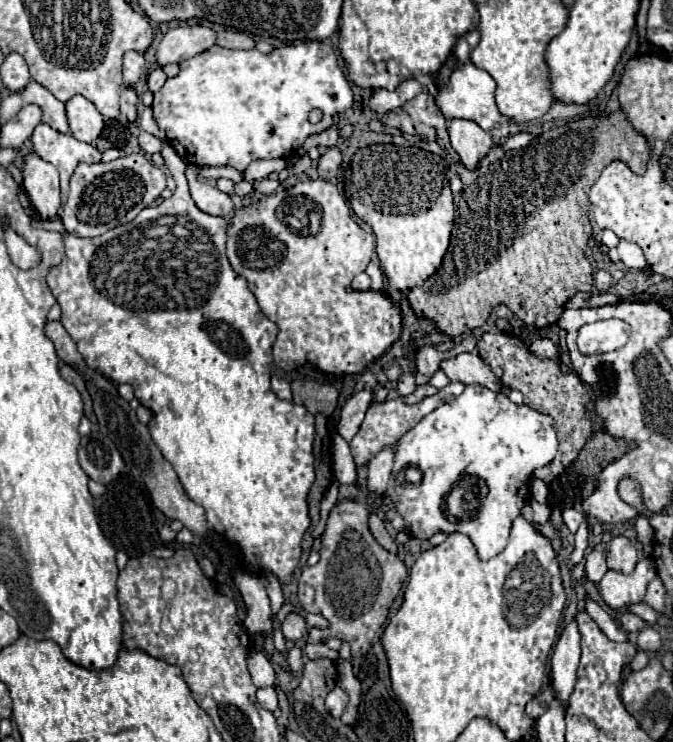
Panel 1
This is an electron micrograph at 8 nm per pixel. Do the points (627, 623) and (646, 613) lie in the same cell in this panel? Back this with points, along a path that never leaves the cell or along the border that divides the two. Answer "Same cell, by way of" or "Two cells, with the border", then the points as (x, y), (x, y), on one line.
Two cells, with the border (622, 614), (624, 612), (636, 613), (641, 619), (643, 619), (643, 621), (646, 621), (647, 625)

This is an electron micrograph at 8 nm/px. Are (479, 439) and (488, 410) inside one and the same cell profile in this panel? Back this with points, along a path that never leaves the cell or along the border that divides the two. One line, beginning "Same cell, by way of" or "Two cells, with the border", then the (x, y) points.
Same cell, by way of (474, 426)

